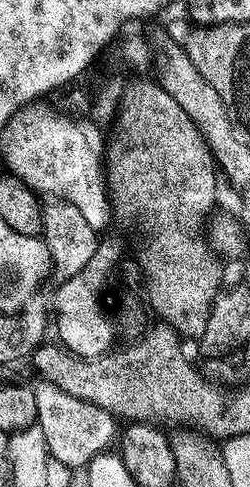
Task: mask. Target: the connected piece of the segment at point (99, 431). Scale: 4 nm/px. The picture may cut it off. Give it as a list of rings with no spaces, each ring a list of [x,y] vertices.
[[[41,378],[37,382],[32,385],[34,401],[37,404],[36,425],[45,437],[48,455],[72,470],[77,470],[79,466],[86,467],[92,458],[108,449],[108,443],[114,434],[116,437],[116,417],[95,403],[67,394],[49,380]]]

